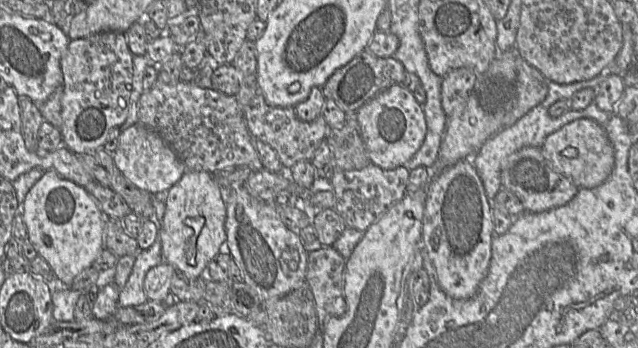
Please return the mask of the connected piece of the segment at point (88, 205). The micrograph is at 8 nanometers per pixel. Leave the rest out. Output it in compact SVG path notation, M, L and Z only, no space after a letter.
M45 171L24 199L23 220L28 238L54 271L60 286L70 288L74 278L92 266L104 249L105 216L87 190L63 178L55 171Z

